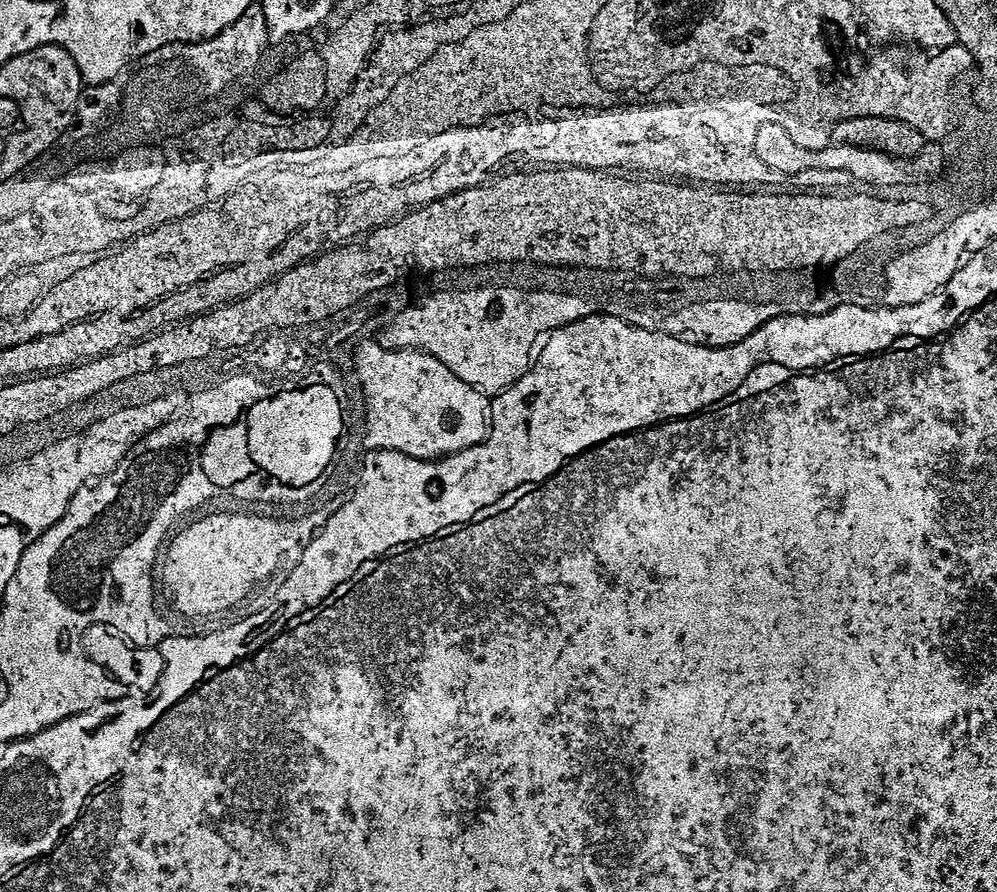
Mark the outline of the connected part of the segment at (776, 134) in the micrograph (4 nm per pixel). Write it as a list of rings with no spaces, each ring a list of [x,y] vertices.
[[[775,127],[764,128],[760,133],[759,143],[757,145],[760,159],[767,165],[779,168],[784,172],[798,172],[804,168],[836,168],[836,170],[852,170],[856,176],[870,180],[872,184],[880,186],[896,186],[896,184],[906,184],[906,182],[916,182],[916,180],[926,180],[940,171],[940,156],[938,154],[924,154],[918,164],[914,162],[896,162],[892,157],[884,153],[870,149],[862,149],[848,145],[832,145],[828,148],[821,148],[817,153],[810,151],[801,151],[793,144],[784,144],[784,133],[781,129]]]

